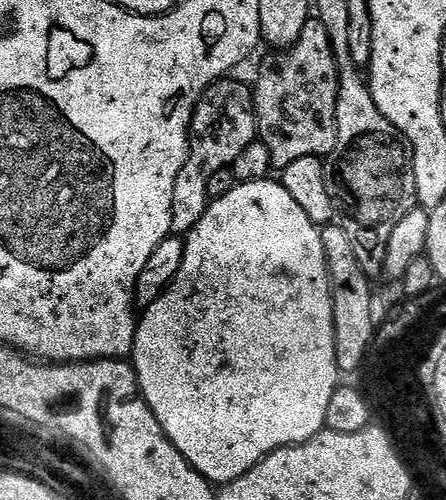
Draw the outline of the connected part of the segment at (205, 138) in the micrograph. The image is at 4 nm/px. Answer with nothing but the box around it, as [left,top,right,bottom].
[171,77,258,237]

